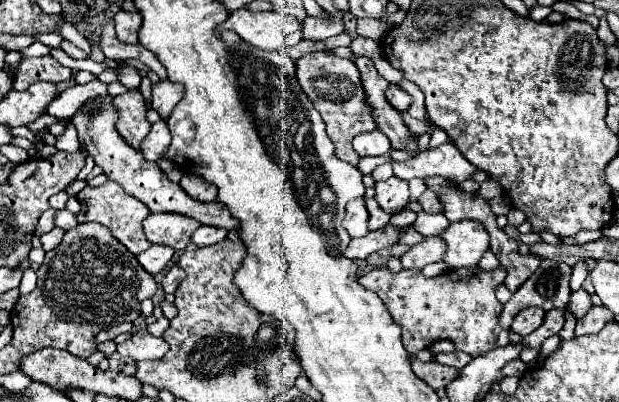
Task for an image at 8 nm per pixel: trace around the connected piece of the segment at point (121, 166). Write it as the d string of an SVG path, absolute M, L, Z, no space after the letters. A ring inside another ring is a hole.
M103 95L103 107L95 109L91 115L87 115L87 111L91 111L95 99L89 99L73 117L73 125L79 133L79 141L85 145L85 149L95 157L95 163L103 169L103 173L119 183L129 195L137 197L141 203L145 203L151 213L181 213L187 217L197 219L203 225L215 225L215 227L223 227L223 229L237 229L239 221L231 215L231 211L227 211L227 207L223 207L223 203L203 203L203 201L195 201L191 199L181 185L173 183L167 179L167 175L161 171L161 167L157 163L149 163L143 159L143 155L139 151L135 151L133 147L129 147L121 135L115 129L115 105L113 105L113 97L111 95Z

